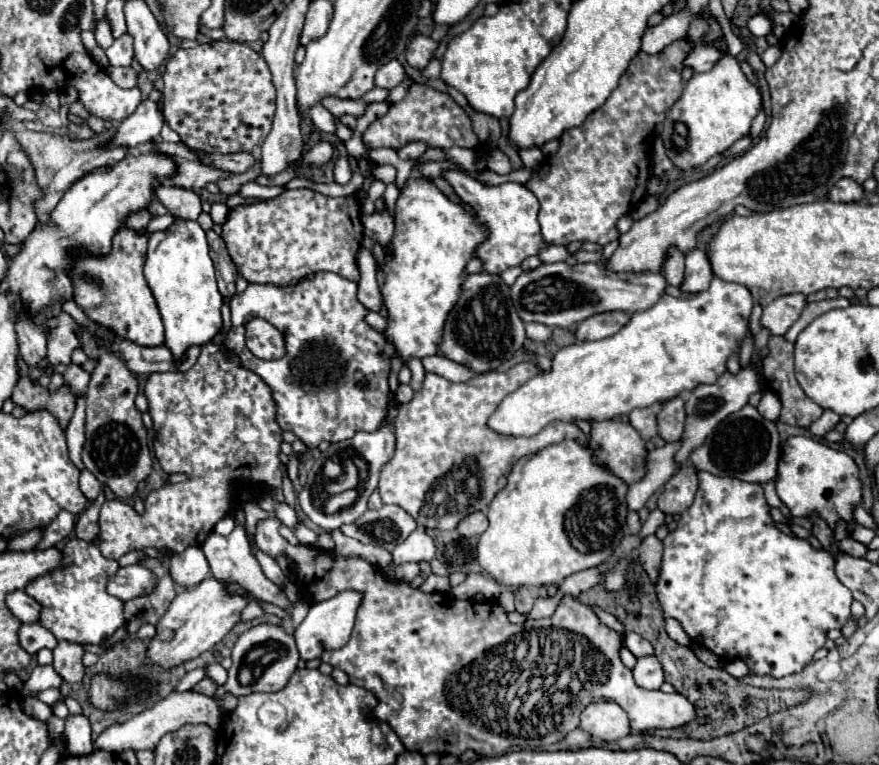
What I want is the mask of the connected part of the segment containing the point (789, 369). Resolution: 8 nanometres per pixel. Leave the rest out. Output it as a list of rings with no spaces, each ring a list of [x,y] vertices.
[[[770,337],[768,341],[768,355],[764,359],[764,365],[762,365],[762,373],[764,373],[764,381],[766,385],[778,393],[778,397],[782,399],[782,413],[780,413],[780,421],[782,423],[788,423],[788,425],[798,425],[798,427],[808,427],[810,423],[814,423],[816,419],[820,419],[822,415],[822,407],[816,405],[804,391],[802,387],[798,385],[796,377],[794,377],[794,345],[790,341],[786,341],[784,337]]]

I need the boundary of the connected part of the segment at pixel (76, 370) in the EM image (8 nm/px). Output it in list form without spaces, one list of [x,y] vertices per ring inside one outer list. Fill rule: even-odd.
[[[70,363],[64,371],[64,385],[70,389],[70,393],[78,399],[86,395],[86,387],[90,381],[90,373],[86,373],[82,367]]]

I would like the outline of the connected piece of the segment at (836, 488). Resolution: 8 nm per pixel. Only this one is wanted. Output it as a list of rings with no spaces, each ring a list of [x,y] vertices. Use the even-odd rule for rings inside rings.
[[[790,437],[782,445],[778,463],[778,497],[790,509],[792,517],[806,517],[810,511],[818,511],[818,515],[822,515],[830,527],[834,527],[840,517],[852,527],[856,523],[852,509],[862,499],[858,467],[846,453],[834,451],[820,441],[810,437]]]

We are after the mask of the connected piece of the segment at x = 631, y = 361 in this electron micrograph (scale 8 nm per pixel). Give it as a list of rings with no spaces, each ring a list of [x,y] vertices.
[[[718,277],[712,279],[706,291],[694,297],[662,295],[650,309],[634,313],[616,335],[600,341],[584,341],[562,347],[552,359],[552,371],[538,373],[520,389],[510,393],[490,415],[488,425],[504,435],[530,437],[552,421],[614,419],[618,415],[628,415],[636,407],[650,407],[654,403],[670,401],[682,391],[692,391],[702,383],[716,383],[716,379],[726,371],[728,357],[738,353],[742,347],[752,305],[754,299],[746,287],[738,283],[726,283]]]

